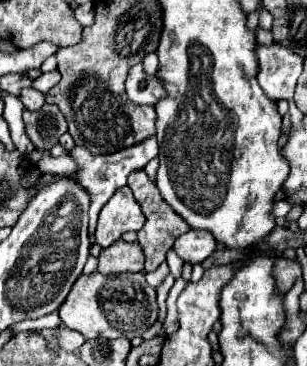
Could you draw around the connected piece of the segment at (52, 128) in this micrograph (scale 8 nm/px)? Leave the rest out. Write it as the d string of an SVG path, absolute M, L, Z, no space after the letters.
M43 104L39 110L23 110L23 122L27 136L35 148L53 148L63 132L67 132L67 120L55 104Z

